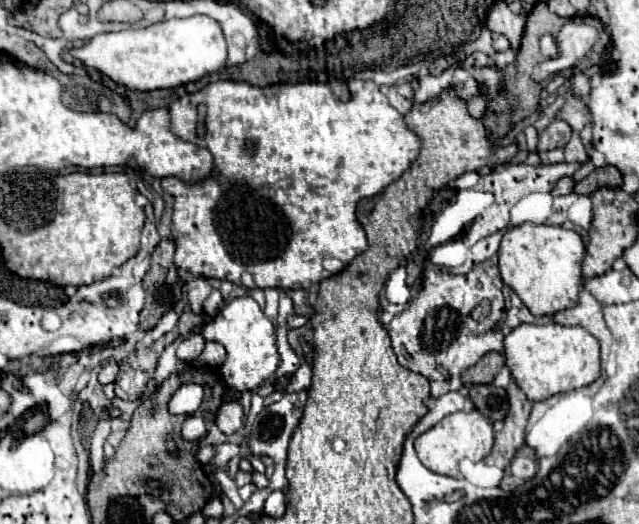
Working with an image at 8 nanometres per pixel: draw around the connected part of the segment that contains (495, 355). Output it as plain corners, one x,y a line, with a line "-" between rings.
489,352
475,366
463,372
463,384
491,384
503,366
505,358
499,352

